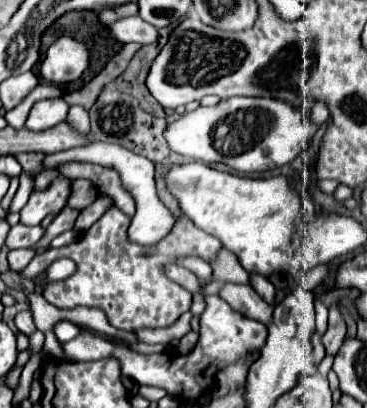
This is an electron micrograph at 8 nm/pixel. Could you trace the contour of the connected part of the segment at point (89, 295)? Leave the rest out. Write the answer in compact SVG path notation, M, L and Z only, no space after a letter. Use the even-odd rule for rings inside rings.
M112 203L90 229L82 231L76 243L62 249L46 249L44 253L36 255L28 267L22 269L22 275L34 281L58 257L70 257L76 261L78 271L70 279L46 287L48 303L60 309L78 305L102 309L112 327L130 333L136 333L138 329L168 327L176 321L178 315L190 309L186 303L192 303L192 299L188 299L188 291L184 291L184 287L178 287L178 283L172 283L168 275L164 275L164 267L174 265L182 257L200 257L206 263L212 263L222 249L222 243L194 227L194 223L182 211L180 217L176 217L172 231L154 245L138 245L130 241L130 223L132 219Z

